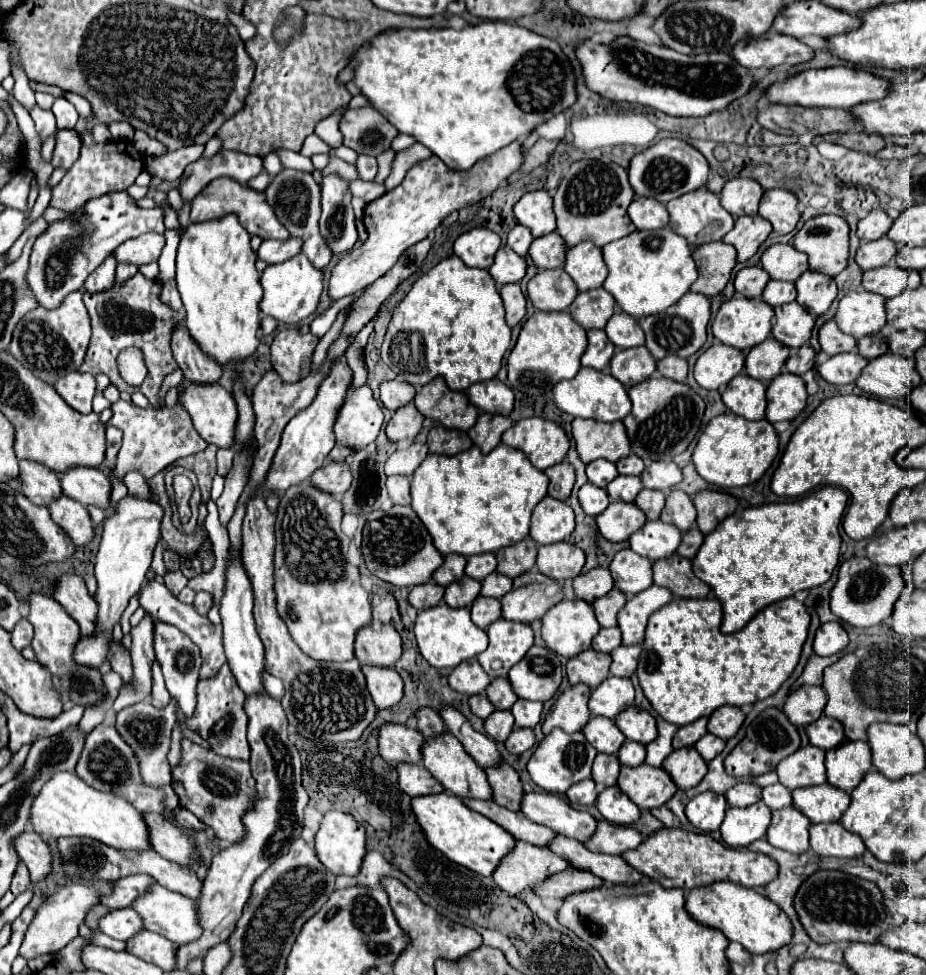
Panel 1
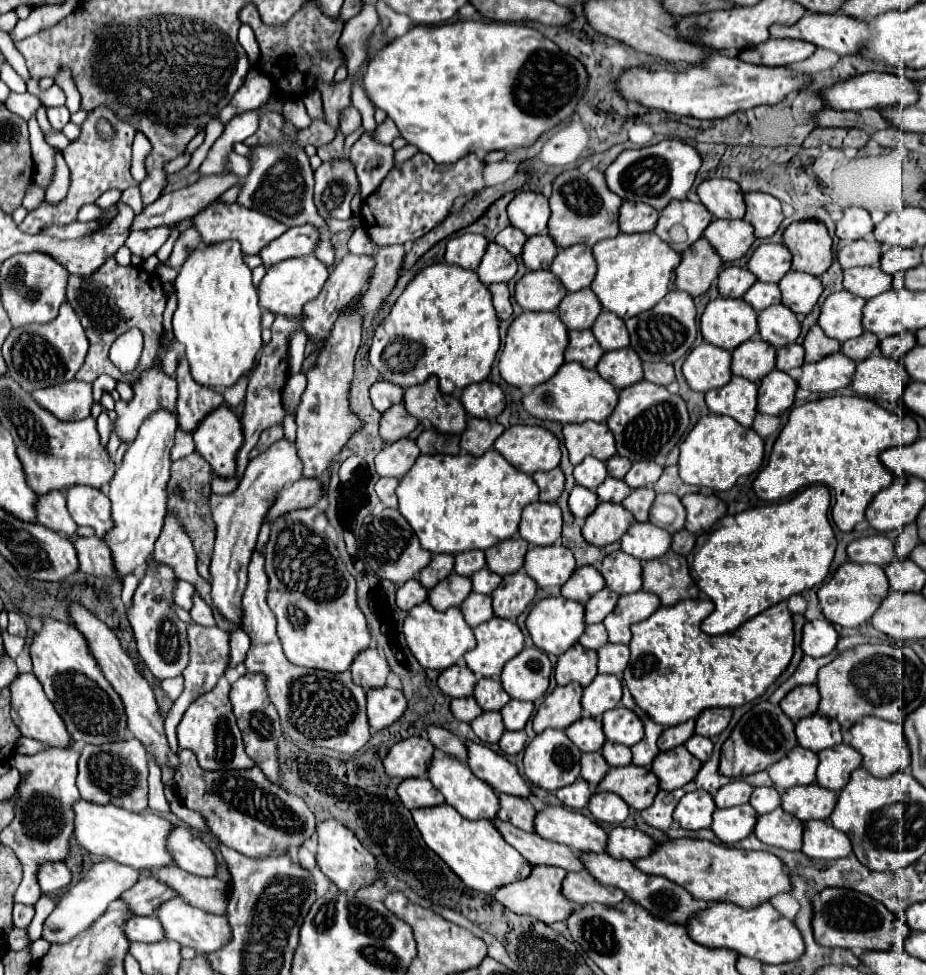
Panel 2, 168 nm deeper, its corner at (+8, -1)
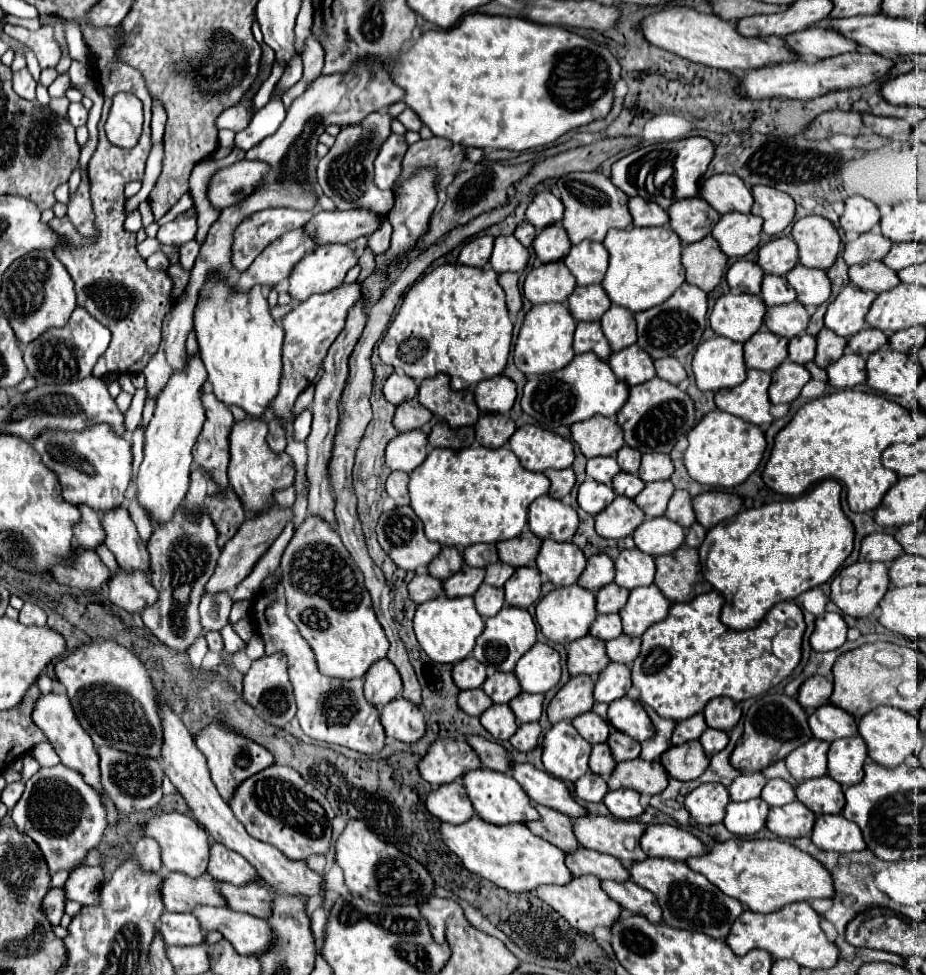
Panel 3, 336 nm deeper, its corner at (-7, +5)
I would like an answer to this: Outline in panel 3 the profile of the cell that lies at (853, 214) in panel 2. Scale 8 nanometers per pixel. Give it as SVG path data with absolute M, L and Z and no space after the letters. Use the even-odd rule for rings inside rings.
M849 197L845 201L845 213L841 215L841 227L847 233L867 233L879 225L879 209L865 197Z

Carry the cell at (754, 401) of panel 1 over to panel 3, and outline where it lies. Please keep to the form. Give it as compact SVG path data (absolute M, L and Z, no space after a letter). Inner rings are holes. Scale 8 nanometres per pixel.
M747 369L747 379L739 387L721 389L715 393L715 405L721 411L733 413L749 423L763 425L771 423L773 417L769 413L769 389L771 375L767 371Z

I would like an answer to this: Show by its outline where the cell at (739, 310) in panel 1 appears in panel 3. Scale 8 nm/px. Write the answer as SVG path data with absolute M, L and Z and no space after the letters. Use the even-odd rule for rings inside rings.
M727 293L717 299L709 323L717 335L745 343L761 329L765 311L767 307L759 295Z

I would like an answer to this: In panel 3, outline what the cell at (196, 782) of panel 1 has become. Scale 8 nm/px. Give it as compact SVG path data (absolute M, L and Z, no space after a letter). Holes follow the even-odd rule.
M271 765L247 777L231 795L231 809L251 837L277 847L289 859L305 859L313 853L329 851L335 813L323 793L291 767Z

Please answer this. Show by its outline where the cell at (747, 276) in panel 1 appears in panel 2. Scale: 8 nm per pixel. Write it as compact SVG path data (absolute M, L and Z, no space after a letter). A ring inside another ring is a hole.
M724 267L718 277L718 291L722 297L742 297L756 277L746 267Z

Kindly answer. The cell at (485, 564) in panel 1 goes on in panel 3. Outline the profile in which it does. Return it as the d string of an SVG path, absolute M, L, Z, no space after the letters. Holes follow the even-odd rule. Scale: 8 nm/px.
M477 543L463 551L463 559L471 567L489 567L491 563L499 561L499 555L493 543Z

